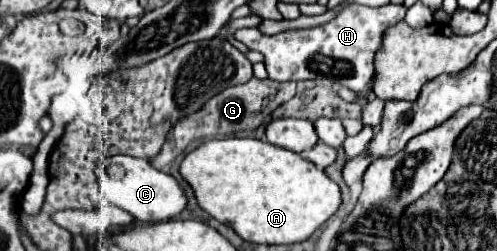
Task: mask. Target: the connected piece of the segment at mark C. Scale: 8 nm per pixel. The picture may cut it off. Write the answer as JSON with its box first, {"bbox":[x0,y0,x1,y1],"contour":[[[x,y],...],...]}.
{"bbox":[95,154,187,222],"contour":[[[123,154],[121,156],[109,156],[97,164],[95,174],[97,174],[103,196],[111,204],[127,210],[139,222],[171,220],[179,212],[183,212],[187,206],[185,192],[181,190],[177,180],[171,174],[155,170],[147,160],[123,156]]]}

